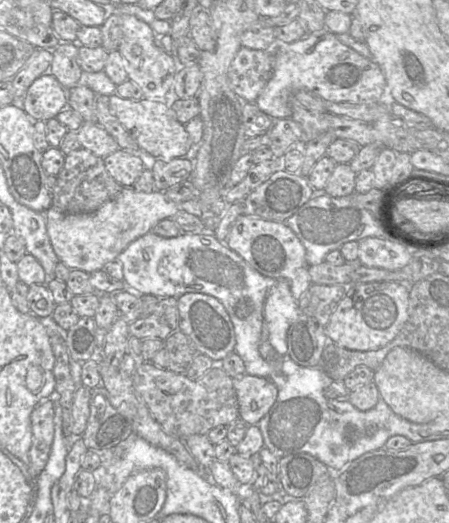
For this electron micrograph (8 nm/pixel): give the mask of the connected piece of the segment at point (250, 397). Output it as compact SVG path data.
M243 374L233 378L239 417L248 425L256 425L274 405L278 390L270 380Z

